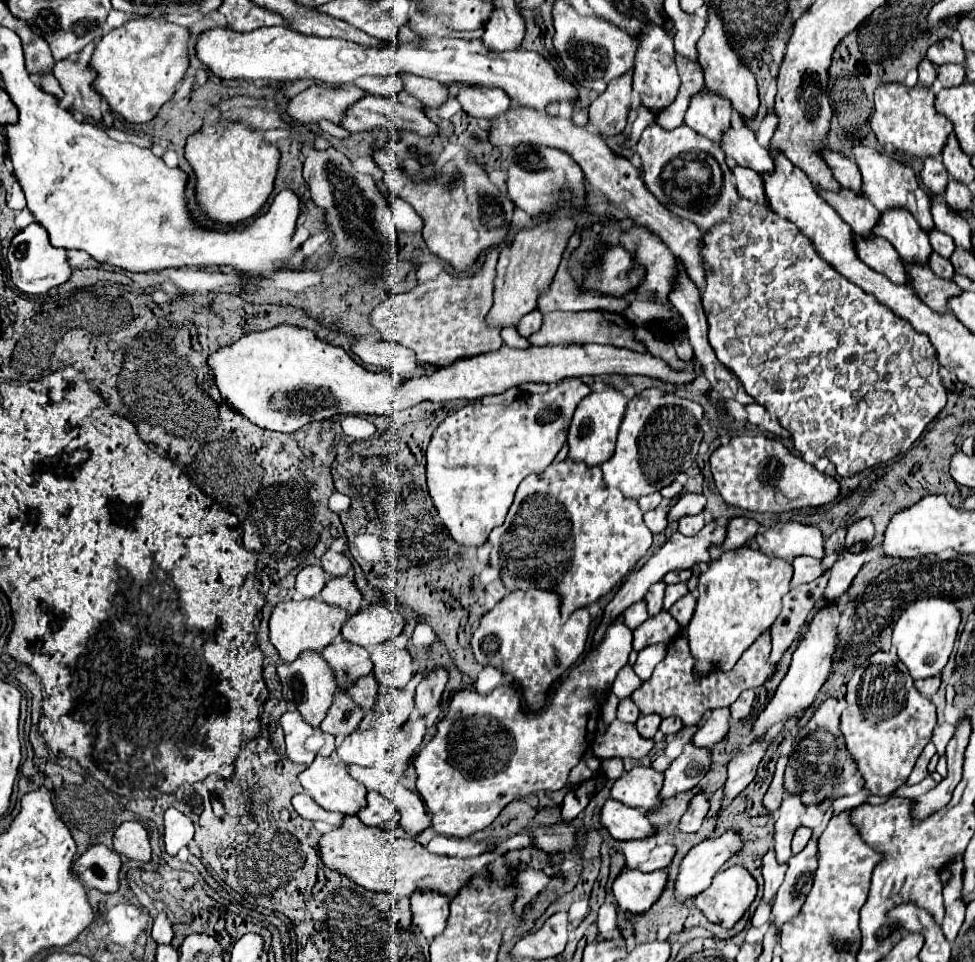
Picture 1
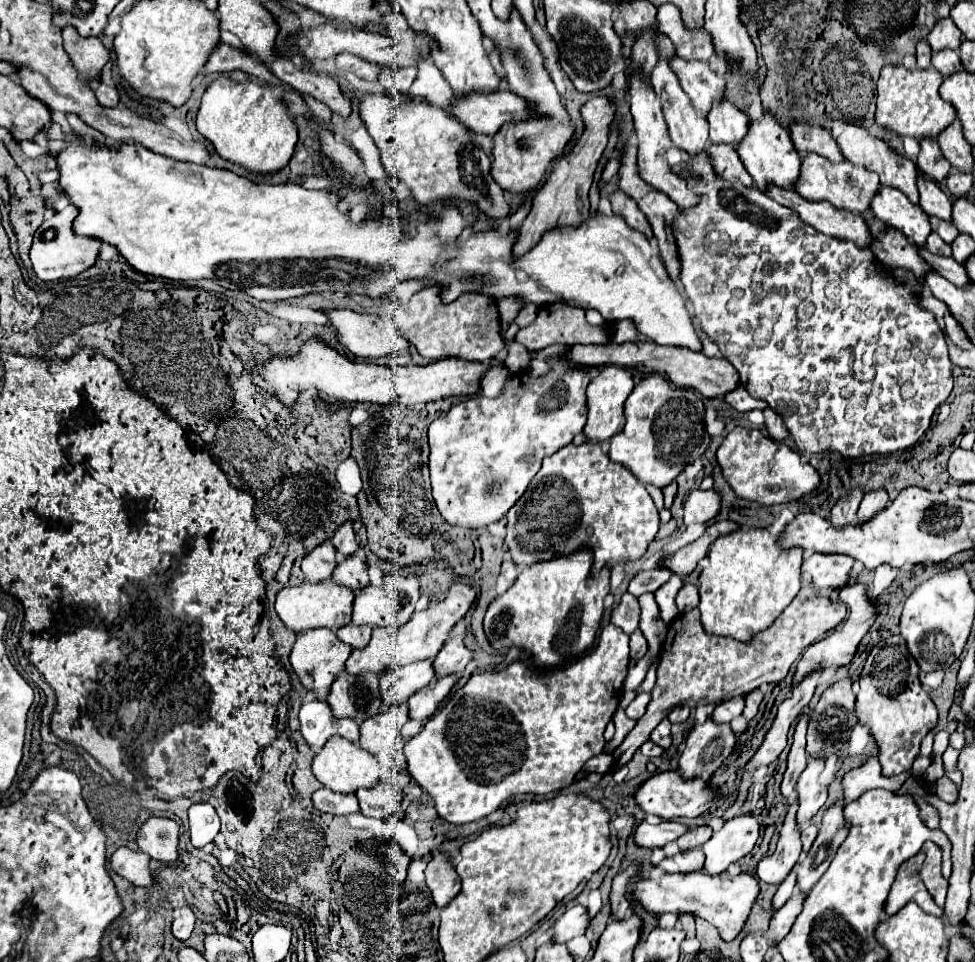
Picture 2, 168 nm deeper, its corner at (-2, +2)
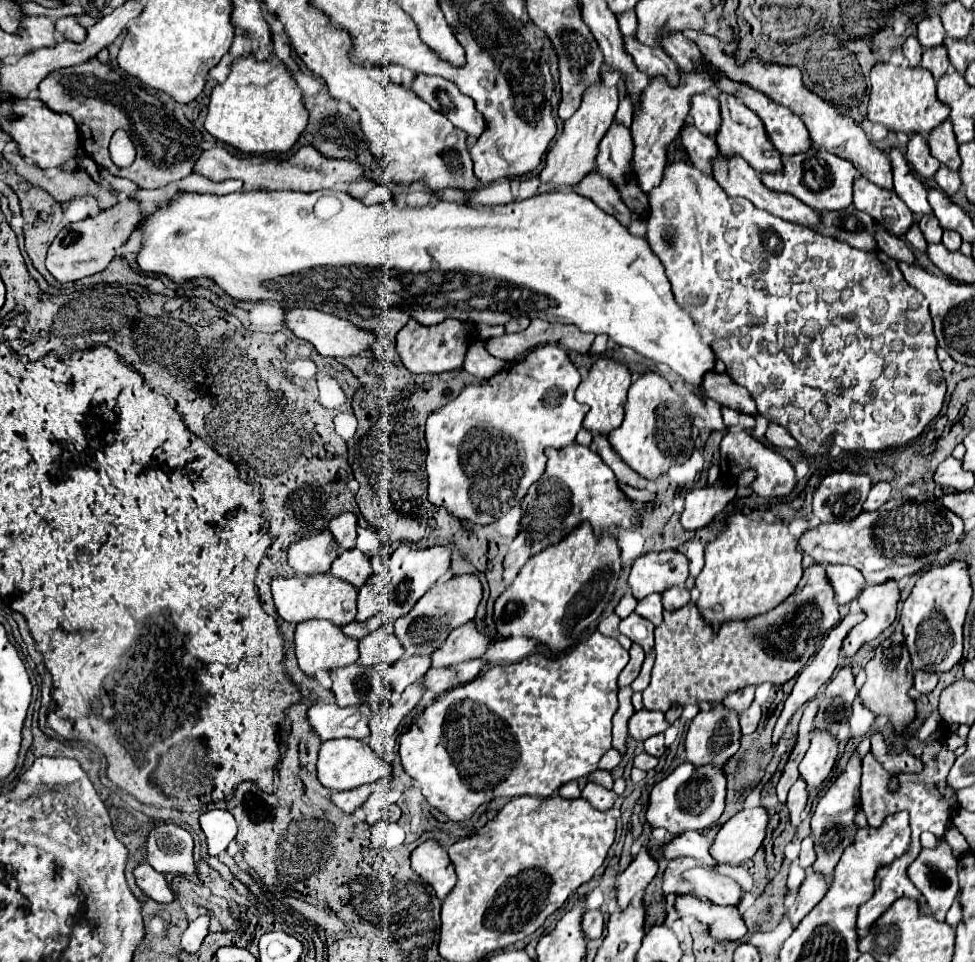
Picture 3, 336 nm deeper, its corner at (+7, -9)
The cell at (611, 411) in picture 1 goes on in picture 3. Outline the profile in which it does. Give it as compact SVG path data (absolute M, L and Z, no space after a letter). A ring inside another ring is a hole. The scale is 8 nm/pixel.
M598 360L590 368L588 378L582 380L576 390L576 400L580 404L590 406L590 410L584 418L584 428L588 432L596 432L596 434L604 434L604 436L610 434L610 430L618 428L624 418L624 402L626 402L628 388L630 388L630 372L624 364L618 364L612 360Z

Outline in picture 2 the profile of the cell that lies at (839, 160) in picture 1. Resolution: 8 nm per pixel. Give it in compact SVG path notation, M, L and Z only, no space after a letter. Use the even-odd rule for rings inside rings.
M791 121L789 135L797 151L807 151L807 153L815 151L827 159L843 159L835 139L831 139L831 133L819 125Z

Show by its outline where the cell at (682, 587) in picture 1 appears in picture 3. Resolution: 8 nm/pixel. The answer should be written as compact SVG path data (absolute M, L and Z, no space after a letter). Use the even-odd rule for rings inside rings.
M650 594L646 598L642 598L634 610L636 614L640 614L642 618L650 620L654 626L660 626L662 624L662 612L664 612L664 606L662 606L662 594Z

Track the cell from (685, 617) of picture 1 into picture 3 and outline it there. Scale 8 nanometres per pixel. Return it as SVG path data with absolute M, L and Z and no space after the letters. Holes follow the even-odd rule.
M670 588L662 594L662 602L666 610L678 610L682 606L686 606L686 602L690 602L690 592L686 588Z

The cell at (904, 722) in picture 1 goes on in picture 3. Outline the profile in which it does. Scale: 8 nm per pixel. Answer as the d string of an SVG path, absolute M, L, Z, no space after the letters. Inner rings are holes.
M890 640L890 648L876 648L874 658L866 664L866 682L860 690L860 700L862 704L874 714L874 716L888 716L888 722L894 728L894 734L900 736L904 728L916 718L916 704L910 696L910 688L914 686L914 674L910 670L910 658L906 648L898 646L898 640ZM890 652L890 654L882 654Z

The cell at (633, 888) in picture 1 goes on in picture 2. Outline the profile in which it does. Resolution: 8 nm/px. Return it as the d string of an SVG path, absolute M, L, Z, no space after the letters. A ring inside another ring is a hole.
M663 873L635 883L633 897L651 913L691 913L715 925L725 941L733 941L743 929L751 907L757 899L759 883L753 875L741 873L737 877L729 873L707 875L707 873Z

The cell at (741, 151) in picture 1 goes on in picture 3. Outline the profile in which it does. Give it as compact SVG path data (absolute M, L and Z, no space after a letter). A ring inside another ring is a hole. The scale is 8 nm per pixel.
M696 94L692 98L690 118L692 118L692 124L698 130L702 130L702 134L712 134L712 136L718 134L718 126L722 126L718 100L706 94Z

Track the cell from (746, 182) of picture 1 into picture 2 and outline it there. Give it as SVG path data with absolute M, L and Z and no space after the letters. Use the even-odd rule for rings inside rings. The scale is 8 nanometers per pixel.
M711 145L707 149L707 155L719 177L731 183L739 181L745 187L753 187L753 179L751 175L747 175L747 169L743 167L743 163L739 163L739 155L735 155L733 145Z

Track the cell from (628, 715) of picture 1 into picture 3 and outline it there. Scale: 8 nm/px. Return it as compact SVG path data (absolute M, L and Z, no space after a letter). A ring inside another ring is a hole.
M638 710L632 714L632 718L628 720L628 734L634 740L646 740L658 732L664 732L668 728L664 714L662 712L652 712L652 710Z

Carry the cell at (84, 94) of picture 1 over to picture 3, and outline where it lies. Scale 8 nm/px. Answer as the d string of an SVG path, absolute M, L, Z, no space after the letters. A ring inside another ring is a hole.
M72 16L60 18L56 22L56 30L64 40L70 40L70 42L82 42L86 38L86 30L82 26L78 26Z

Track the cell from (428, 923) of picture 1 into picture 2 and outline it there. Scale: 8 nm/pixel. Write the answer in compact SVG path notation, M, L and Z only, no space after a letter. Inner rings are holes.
M439 849L431 851L425 875L427 875L427 887L431 889L433 901L439 909L443 909L461 889L461 879L455 873L455 867L451 865L449 857L445 857Z

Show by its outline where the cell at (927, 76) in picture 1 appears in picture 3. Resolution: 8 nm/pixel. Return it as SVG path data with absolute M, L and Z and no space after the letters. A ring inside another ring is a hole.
M910 36L906 42L904 42L904 56L906 60L910 62L912 68L920 66L920 58L922 58L922 46L918 42L916 36Z

